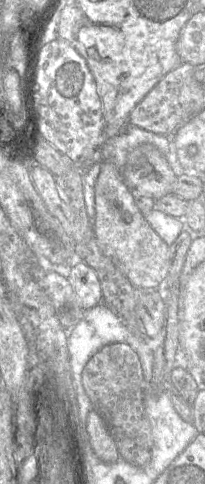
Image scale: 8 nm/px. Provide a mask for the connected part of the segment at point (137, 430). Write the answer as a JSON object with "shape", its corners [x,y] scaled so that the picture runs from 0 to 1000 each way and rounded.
{"shape":[[[615,709],[502,715],[415,754],[400,793],[454,843],[517,870],[585,944],[683,967],[722,963],[741,944],[746,901],[702,841],[702,777],[668,729]]]}

